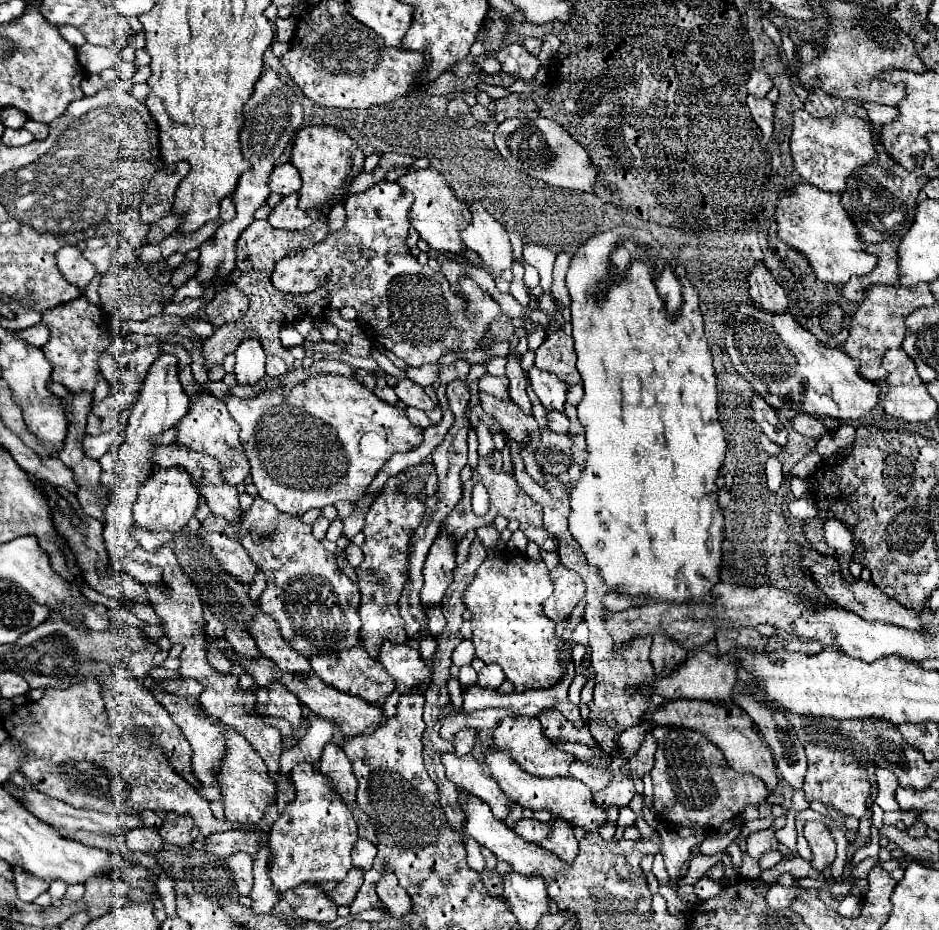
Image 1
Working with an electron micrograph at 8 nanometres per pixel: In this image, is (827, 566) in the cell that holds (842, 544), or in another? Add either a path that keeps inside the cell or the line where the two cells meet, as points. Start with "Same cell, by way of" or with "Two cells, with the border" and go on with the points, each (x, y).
Two cells, with the border (835, 556), (835, 558), (838, 560), (839, 568), (841, 574), (843, 575), (843, 578), (849, 582), (855, 582), (856, 580)

